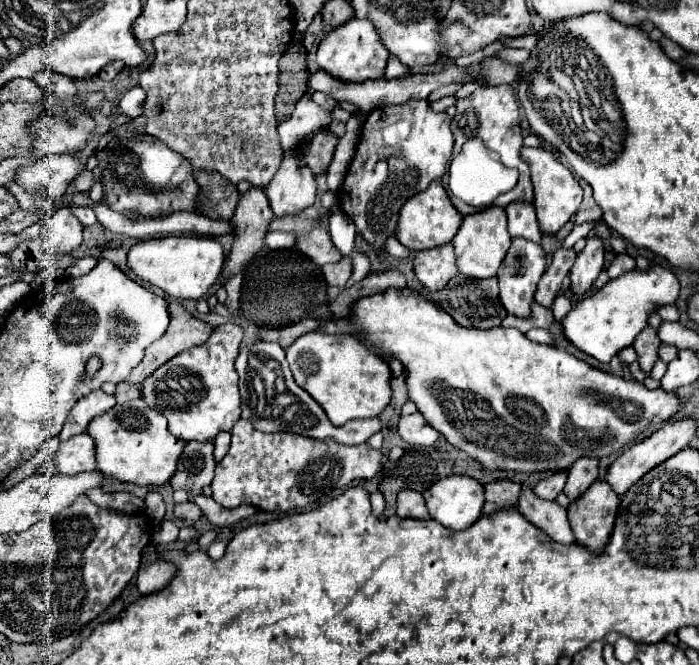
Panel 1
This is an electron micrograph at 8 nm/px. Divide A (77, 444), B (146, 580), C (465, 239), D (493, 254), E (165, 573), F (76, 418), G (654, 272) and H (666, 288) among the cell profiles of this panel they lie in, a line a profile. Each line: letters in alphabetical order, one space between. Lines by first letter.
A
B E
C D
F
G H

